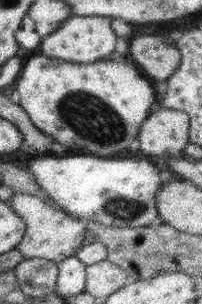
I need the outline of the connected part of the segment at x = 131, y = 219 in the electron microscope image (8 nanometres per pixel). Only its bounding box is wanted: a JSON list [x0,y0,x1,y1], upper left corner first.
[23,157,163,227]

